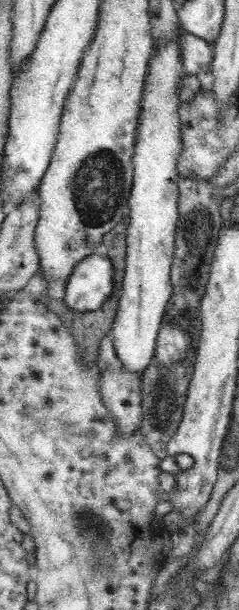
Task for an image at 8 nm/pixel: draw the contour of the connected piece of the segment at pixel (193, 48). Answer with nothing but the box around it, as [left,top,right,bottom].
[179,33,213,75]

